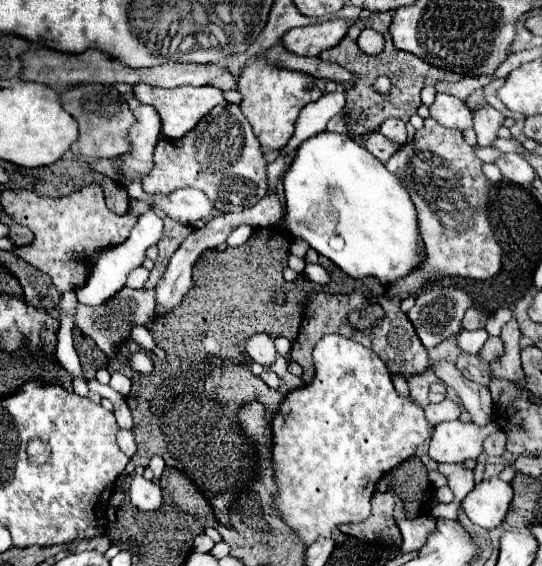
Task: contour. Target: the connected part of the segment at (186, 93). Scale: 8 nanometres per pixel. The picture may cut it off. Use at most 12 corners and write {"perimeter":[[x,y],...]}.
{"perimeter":[[138,83],[134,97],[156,109],[162,135],[180,139],[210,109],[216,87],[162,89]]}

